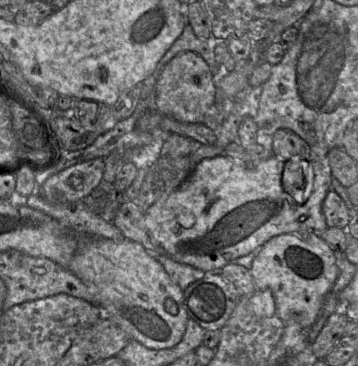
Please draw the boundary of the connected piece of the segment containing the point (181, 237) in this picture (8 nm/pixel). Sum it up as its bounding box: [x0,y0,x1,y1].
[144,155,333,273]

